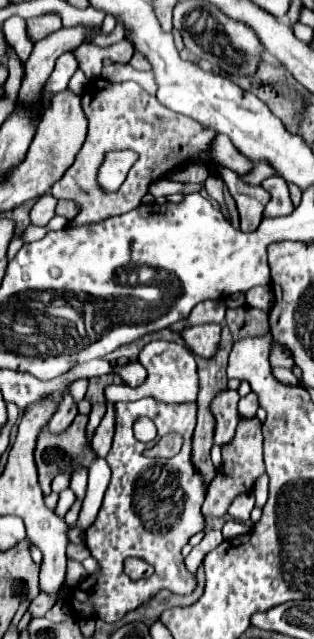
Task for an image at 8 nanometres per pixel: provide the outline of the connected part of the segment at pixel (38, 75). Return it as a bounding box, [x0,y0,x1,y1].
[18,27,84,103]

